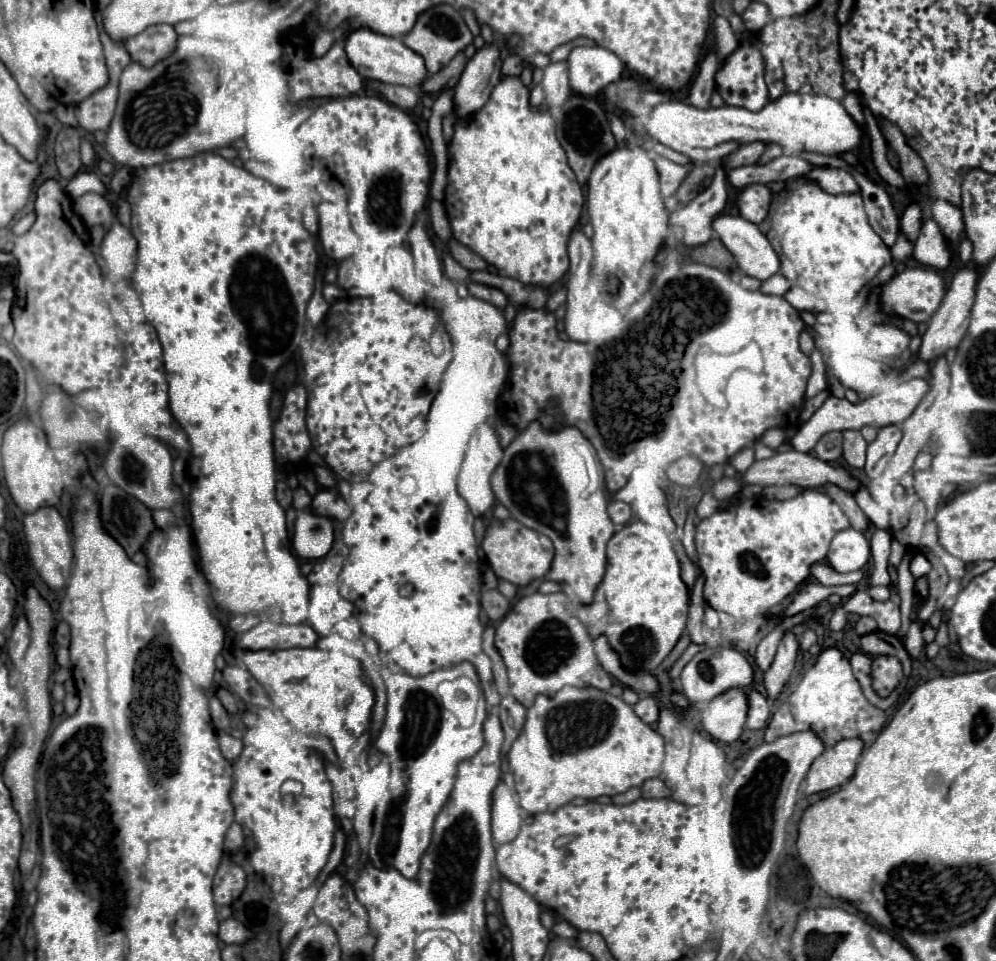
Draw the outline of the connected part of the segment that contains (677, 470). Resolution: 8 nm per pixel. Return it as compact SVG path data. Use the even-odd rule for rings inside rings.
M687 456L687 458L679 458L677 462L673 462L669 466L669 480L673 480L675 484L681 484L681 486L695 486L699 476L701 476L701 470L703 470L703 462L699 462L697 458L693 456Z

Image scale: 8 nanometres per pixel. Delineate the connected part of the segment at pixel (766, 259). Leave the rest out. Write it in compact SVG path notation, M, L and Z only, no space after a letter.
M719 216L713 228L747 276L763 282L779 272L781 260L757 224L741 216Z

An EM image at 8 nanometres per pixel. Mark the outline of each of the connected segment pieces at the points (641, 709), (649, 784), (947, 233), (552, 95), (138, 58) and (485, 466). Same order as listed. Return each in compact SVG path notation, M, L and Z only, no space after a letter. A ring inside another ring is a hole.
M643 696L635 706L633 706L635 714L647 722L647 724L655 724L657 722L657 716L659 716L659 706L657 706L657 700L653 696Z
M649 778L641 786L641 794L643 794L643 798L667 798L667 796L671 796L671 790L665 786L665 782L661 778Z
M935 200L933 204L933 220L939 224L943 236L947 238L949 244L955 244L963 232L963 216L961 208L945 202L945 200Z
M551 62L545 68L545 76L543 76L541 86L545 90L545 106L547 108L561 106L571 94L567 62Z
M155 24L141 34L127 38L123 46L131 54L133 62L139 62L141 66L155 66L155 62L161 62L175 52L177 38L179 34L171 24Z
M483 424L469 442L469 448L465 452L465 460L463 460L463 466L459 472L459 480L457 480L457 490L463 496L463 500L467 502L473 516L483 516L495 504L495 494L491 494L491 474L495 472L495 466L499 466L499 458L503 458L499 438L489 424Z

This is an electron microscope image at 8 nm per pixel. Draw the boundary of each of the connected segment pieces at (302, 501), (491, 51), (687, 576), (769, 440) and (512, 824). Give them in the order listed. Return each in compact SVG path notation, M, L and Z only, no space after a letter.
M297 488L293 492L293 506L297 510L303 510L303 508L309 508L309 504L311 504L311 496L307 494L307 490L305 488Z
M485 44L467 62L461 80L455 86L457 118L467 118L477 112L487 100L495 84L501 80L501 52L495 44Z
M684 553L682 559L681 578L691 591L691 588L693 587L693 584L695 583L695 580L697 578L697 572L693 563L687 558Z
M771 428L771 430L767 430L767 434L763 434L763 438L761 438L761 442L767 444L769 448L779 448L779 446L783 444L783 440L785 440L785 430L783 430L783 428Z
M501 782L493 792L493 810L491 810L491 830L497 844L511 842L521 828L521 808L515 800L515 794Z

